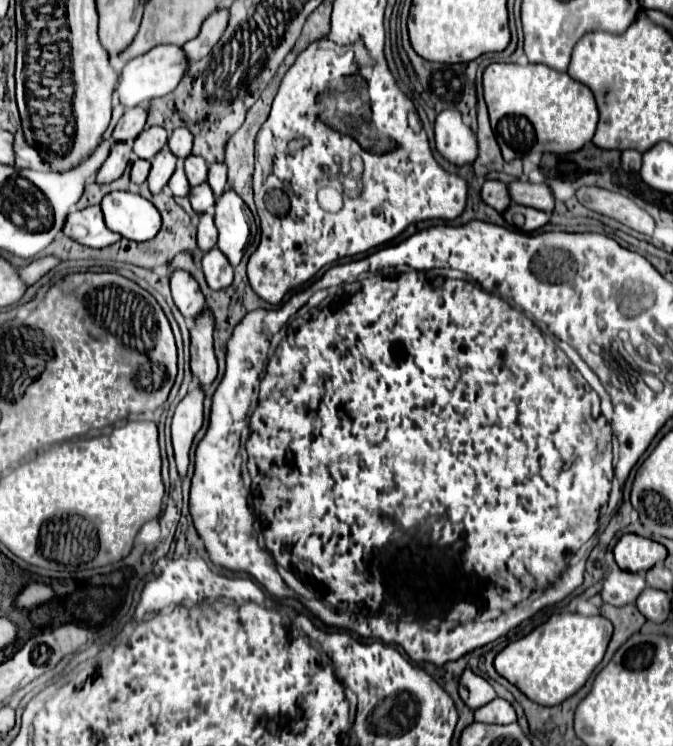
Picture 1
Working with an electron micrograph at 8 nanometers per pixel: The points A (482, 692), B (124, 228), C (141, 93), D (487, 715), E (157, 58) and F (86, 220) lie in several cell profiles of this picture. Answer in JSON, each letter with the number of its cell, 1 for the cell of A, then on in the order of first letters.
{"A":1,"B":2,"C":3,"D":4,"E":3,"F":5}

